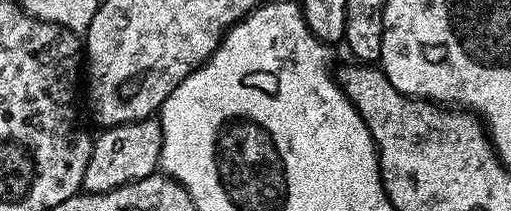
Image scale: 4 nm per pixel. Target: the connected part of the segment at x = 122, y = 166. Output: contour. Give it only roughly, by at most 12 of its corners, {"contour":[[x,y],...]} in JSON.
{"contour":[[160,119],[96,133],[83,185],[106,192],[154,175]]}

